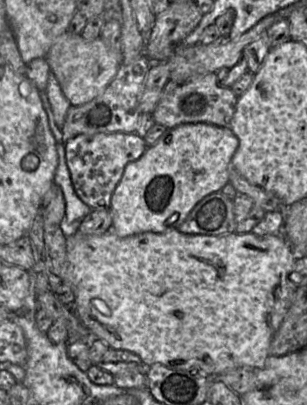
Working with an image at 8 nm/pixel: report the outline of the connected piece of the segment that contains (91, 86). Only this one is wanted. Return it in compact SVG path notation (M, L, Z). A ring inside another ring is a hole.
M66 31L55 40L45 58L70 104L80 106L105 91L122 63L122 52L111 50L100 37L89 41Z

